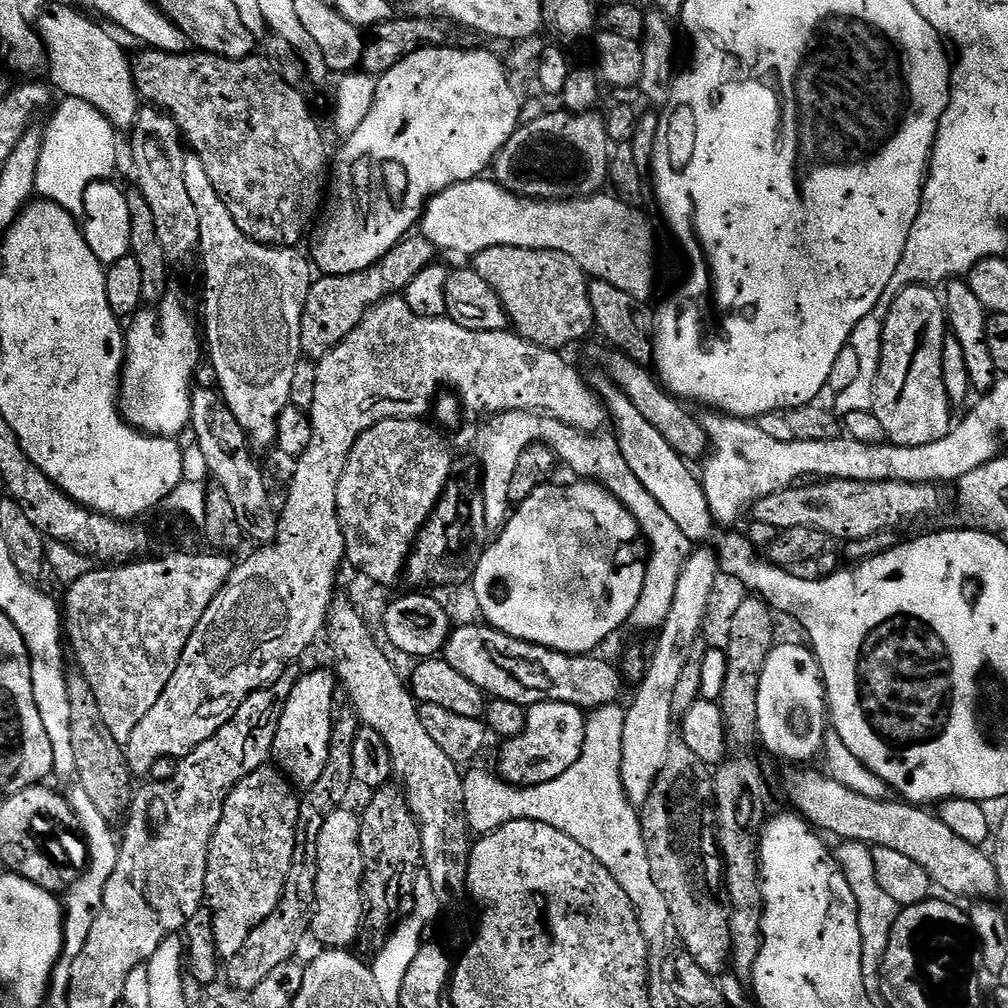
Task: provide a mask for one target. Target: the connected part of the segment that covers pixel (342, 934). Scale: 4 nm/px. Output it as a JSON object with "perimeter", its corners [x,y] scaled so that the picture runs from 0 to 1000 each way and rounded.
{"perimeter":[[[338,800],[332,806],[327,807],[323,812],[323,819],[319,819],[319,827],[315,831],[315,871],[313,872],[313,895],[312,904],[308,910],[309,928],[313,928],[313,933],[325,942],[341,942],[349,937],[357,929],[357,920],[360,922],[363,917],[363,898],[361,895],[361,852],[359,851],[359,843],[357,842],[357,810],[354,807],[344,806],[344,801]]]}

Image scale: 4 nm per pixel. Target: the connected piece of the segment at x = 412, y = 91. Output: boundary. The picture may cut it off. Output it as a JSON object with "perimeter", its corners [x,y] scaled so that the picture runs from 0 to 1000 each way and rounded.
{"perimeter":[[[441,46],[439,48],[420,48],[419,50],[415,50],[411,54],[407,54],[403,58],[399,58],[399,62],[395,62],[395,65],[391,65],[391,69],[387,69],[382,73],[382,75],[376,76],[373,80],[373,92],[371,93],[371,105],[367,105],[367,113],[363,113],[362,119],[359,121],[359,125],[355,125],[355,129],[351,129],[351,133],[347,133],[340,140],[341,143],[337,147],[337,152],[332,152],[331,162],[327,167],[327,182],[323,188],[323,201],[319,206],[319,213],[315,218],[315,226],[317,222],[317,231],[314,232],[313,235],[311,233],[309,235],[310,238],[310,254],[308,253],[308,258],[311,263],[320,273],[323,274],[346,274],[347,272],[351,272],[352,270],[358,270],[359,268],[363,268],[368,264],[371,260],[375,260],[383,251],[385,251],[392,242],[397,241],[398,238],[401,237],[402,234],[406,233],[416,223],[417,215],[421,213],[421,204],[425,201],[426,198],[429,197],[430,194],[435,193],[438,188],[442,188],[446,185],[450,185],[451,183],[457,183],[458,181],[462,181],[463,179],[471,179],[473,177],[479,176],[481,174],[480,171],[489,166],[490,160],[492,158],[493,153],[498,149],[498,145],[502,145],[502,141],[507,137],[508,134],[512,131],[514,126],[514,117],[516,111],[517,100],[512,95],[510,89],[507,88],[507,81],[505,79],[504,68],[502,66],[501,61],[499,59],[492,57],[488,52],[475,52],[472,48],[447,48],[447,46]]]}

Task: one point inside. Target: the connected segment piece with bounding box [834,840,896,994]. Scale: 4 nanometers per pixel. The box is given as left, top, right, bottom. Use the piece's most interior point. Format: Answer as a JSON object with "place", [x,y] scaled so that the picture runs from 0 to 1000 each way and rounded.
{"place":[870,913]}

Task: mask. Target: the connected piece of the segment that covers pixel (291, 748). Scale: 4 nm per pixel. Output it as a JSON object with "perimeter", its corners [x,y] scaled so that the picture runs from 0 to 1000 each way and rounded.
{"perimeter":[[[328,666],[325,667],[306,667],[303,671],[301,668],[295,674],[294,680],[288,685],[288,692],[284,692],[284,700],[280,704],[278,719],[270,737],[269,753],[275,754],[273,757],[277,765],[298,784],[310,782],[312,776],[319,772],[319,764],[323,764],[323,752],[327,752],[331,717],[329,701],[333,698],[333,687],[335,690],[335,675]]]}

